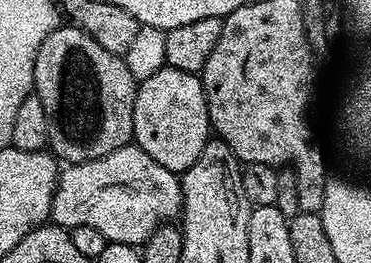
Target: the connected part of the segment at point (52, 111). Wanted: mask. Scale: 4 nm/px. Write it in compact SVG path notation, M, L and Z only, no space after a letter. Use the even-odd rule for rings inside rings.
M59 25L45 38L43 45L39 45L33 78L33 91L39 101L43 101L43 109L47 112L48 150L58 160L70 164L95 161L99 157L107 157L107 153L115 153L115 149L130 146L138 86L139 80L132 75L122 56L103 49L99 41L92 39L80 27Z

